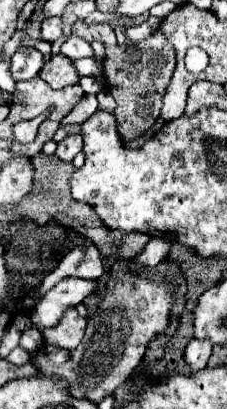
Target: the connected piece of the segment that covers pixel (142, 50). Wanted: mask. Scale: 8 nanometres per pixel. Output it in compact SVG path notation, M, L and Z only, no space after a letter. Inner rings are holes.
M78 19L72 25L72 33L78 33L88 43L98 39L106 45L106 59L104 59L104 75L106 75L106 91L116 101L116 123L118 133L124 139L134 139L142 135L146 129L154 125L154 121L160 117L162 109L162 97L170 85L172 73L176 69L176 53L172 43L166 39L162 31L152 33L144 43L140 45L118 45L116 33L108 23L96 23L86 25L84 19Z

